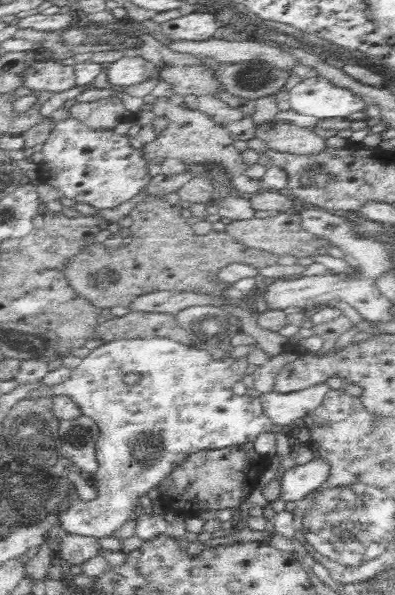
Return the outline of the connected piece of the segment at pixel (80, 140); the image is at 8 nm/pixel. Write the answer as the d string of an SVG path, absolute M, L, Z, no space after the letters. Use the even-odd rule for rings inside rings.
M70 116L52 127L41 153L43 160L35 166L39 180L56 187L64 197L88 203L97 210L114 209L130 201L152 178L141 151L130 146L126 135L118 135L112 129L89 128Z

